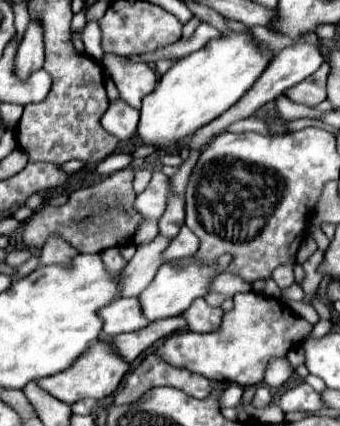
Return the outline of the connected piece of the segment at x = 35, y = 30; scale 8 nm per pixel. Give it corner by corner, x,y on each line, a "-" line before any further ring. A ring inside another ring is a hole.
30,19
24,39
18,47
16,53
16,73
20,77
28,77
30,71
36,71
42,67
44,61
44,29
42,29
42,21
40,19

